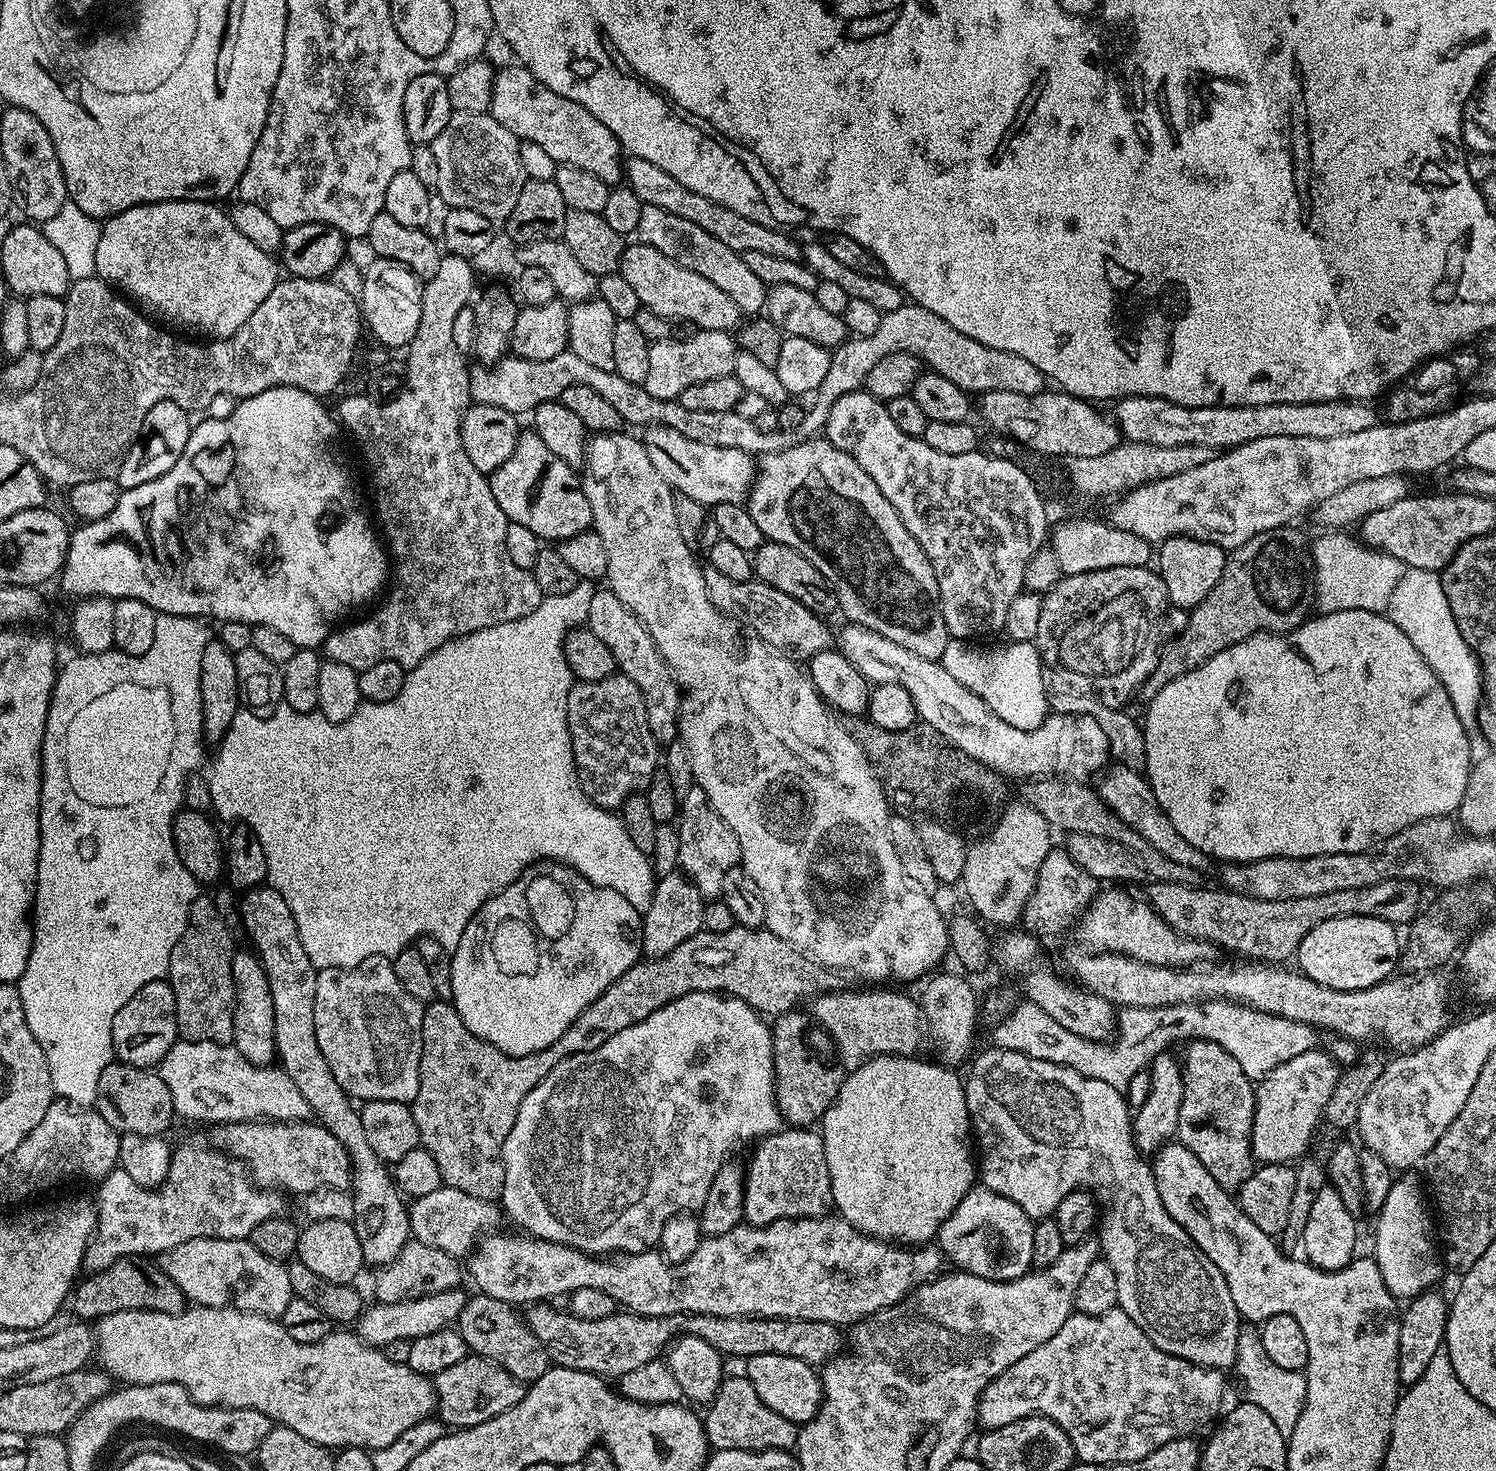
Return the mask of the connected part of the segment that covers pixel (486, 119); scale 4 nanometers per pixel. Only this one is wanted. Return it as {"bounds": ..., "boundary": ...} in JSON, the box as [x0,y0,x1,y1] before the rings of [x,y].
{"bounds":[430,112,525,222],"boundary":[[[453,112],[446,128],[432,141],[430,147],[434,150],[434,158],[438,162],[438,182],[435,191],[445,200],[448,208],[465,208],[478,210],[478,214],[486,214],[494,222],[507,221],[518,202],[518,194],[522,194],[525,174],[522,170],[520,157],[520,141],[502,122],[498,122],[488,112],[466,114]]]}

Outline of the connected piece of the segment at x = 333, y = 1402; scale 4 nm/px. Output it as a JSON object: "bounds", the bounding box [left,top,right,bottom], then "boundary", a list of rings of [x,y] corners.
{"bounds":[95,1306,436,1450],"boundary":[[[231,1306],[223,1308],[185,1307],[182,1314],[162,1314],[150,1310],[122,1310],[118,1314],[106,1314],[95,1321],[96,1346],[95,1359],[100,1359],[99,1367],[121,1385],[153,1384],[154,1382],[174,1382],[182,1386],[199,1404],[209,1404],[211,1408],[249,1408],[266,1414],[279,1427],[289,1428],[302,1434],[302,1438],[310,1438],[310,1442],[318,1442],[323,1448],[339,1450],[341,1448],[363,1448],[375,1450],[382,1446],[390,1446],[390,1442],[401,1434],[406,1434],[410,1426],[418,1426],[418,1422],[429,1419],[436,1412],[436,1389],[429,1377],[410,1370],[408,1363],[390,1362],[379,1347],[367,1344],[352,1330],[333,1330],[326,1338],[318,1342],[294,1342],[290,1334],[280,1325],[279,1319],[270,1316],[259,1316],[253,1312],[243,1312]]]}

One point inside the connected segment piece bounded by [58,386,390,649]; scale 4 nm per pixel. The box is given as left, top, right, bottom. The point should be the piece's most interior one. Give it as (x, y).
(259, 521)

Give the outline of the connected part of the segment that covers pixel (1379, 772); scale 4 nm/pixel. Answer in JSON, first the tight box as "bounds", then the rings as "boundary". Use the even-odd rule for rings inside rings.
{"bounds":[1142,610,1474,864],"boundary":[[[1338,610],[1313,615],[1293,632],[1259,632],[1226,650],[1214,654],[1202,666],[1166,682],[1154,698],[1147,701],[1148,713],[1142,716],[1146,762],[1144,772],[1158,806],[1174,822],[1174,830],[1198,850],[1205,858],[1212,856],[1219,862],[1249,864],[1255,860],[1282,858],[1310,858],[1318,854],[1346,854],[1370,850],[1378,842],[1406,830],[1419,820],[1452,816],[1466,794],[1466,782],[1472,773],[1474,755],[1470,734],[1462,726],[1450,702],[1446,686],[1430,670],[1426,658],[1418,654],[1414,642],[1394,626],[1387,615],[1370,610]]]}

